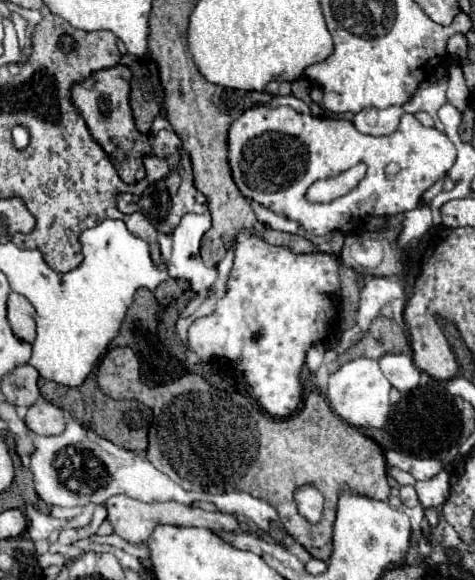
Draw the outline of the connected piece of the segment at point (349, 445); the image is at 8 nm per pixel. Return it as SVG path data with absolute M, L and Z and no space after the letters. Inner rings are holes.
M111 348L99 364L97 382L107 396L117 400L137 400L153 410L155 420L149 430L149 450L145 452L145 456L151 460L151 464L155 464L155 468L165 472L171 480L181 484L185 490L199 490L211 494L241 490L241 492L249 492L259 500L269 502L277 510L287 534L293 536L313 558L327 562L331 556L331 534L333 534L333 522L337 512L337 498L341 496L343 486L347 486L355 494L373 500L387 502L389 498L391 488L387 484L387 464L385 464L383 450L371 438L361 434L355 426L335 416L329 404L325 402L325 398L315 390L309 392L307 402L303 404L299 414L287 420L275 420L265 412L257 410L251 398L245 398L241 394L227 394L227 392L223 394L219 390L213 390L211 394L209 382L197 374L187 374L175 382L149 388L139 380L139 362L131 348ZM307 484L319 488L325 498L323 516L317 524L311 524L303 520L303 516L299 516L293 498L295 488Z

